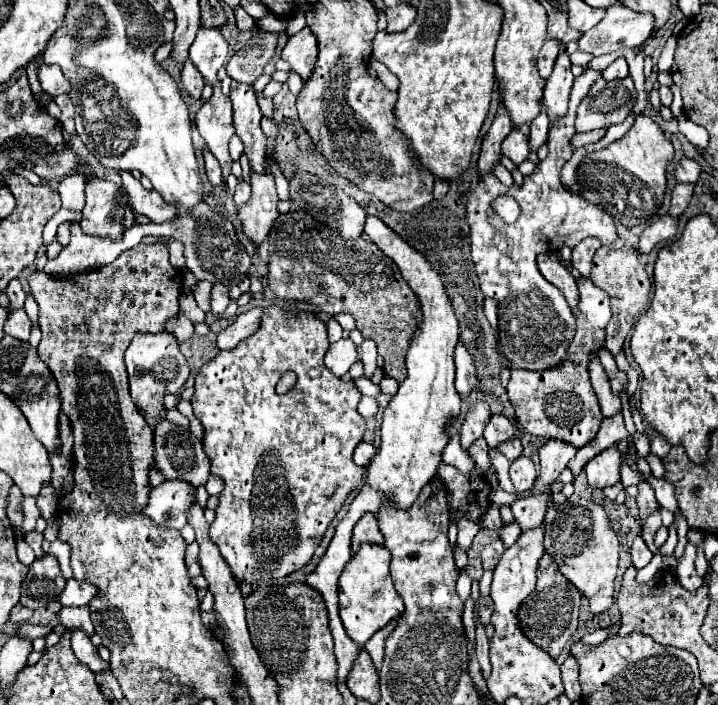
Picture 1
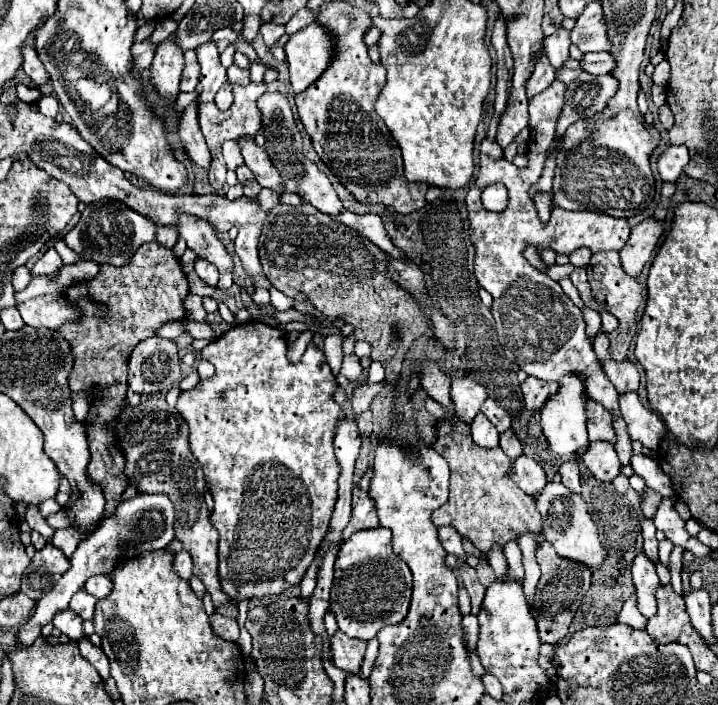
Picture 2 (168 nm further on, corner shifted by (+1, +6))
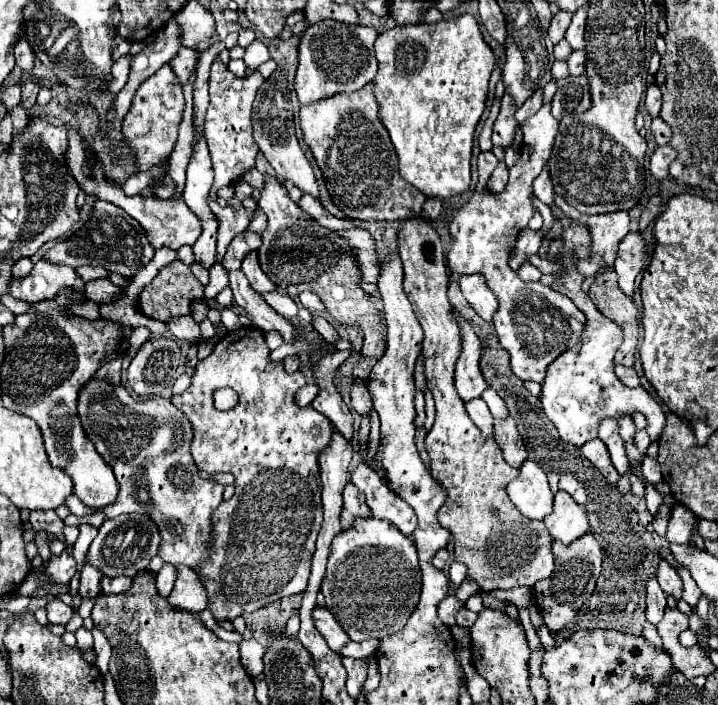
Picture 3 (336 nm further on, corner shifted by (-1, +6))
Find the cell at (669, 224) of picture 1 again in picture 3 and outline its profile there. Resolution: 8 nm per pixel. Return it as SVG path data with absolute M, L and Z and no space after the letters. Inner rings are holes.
M630 232L626 240L622 240L620 244L620 252L618 252L618 260L614 262L614 270L618 274L618 286L628 296L632 296L634 280L648 260L646 252L648 252L648 242L644 240L640 232Z

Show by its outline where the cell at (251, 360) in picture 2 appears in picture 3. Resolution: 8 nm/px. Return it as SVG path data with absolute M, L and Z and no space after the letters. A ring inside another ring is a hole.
M240 328L236 332L226 332L214 346L214 352L204 358L202 362L196 364L196 374L192 376L192 384L190 388L180 394L180 396L172 396L172 404L184 412L184 416L190 420L192 428L194 428L194 438L192 438L192 456L194 456L194 462L196 466L206 472L206 474L214 474L214 472L230 472L234 474L236 478L236 492L230 500L222 502L214 514L212 514L212 536L214 536L214 544L212 544L212 552L210 552L210 560L200 568L200 574L198 578L202 580L202 584L206 586L206 592L208 592L208 598L210 598L210 612L214 614L216 620L232 620L236 616L242 616L244 612L254 612L262 606L268 606L280 598L286 598L286 596L292 596L292 594L300 594L306 590L306 584L308 584L308 576L310 576L310 556L314 554L314 544L316 544L316 536L320 532L320 526L322 526L322 496L320 496L320 466L318 466L318 456L322 450L326 450L330 446L330 440L332 440L332 434L334 434L334 428L330 424L330 420L326 416L322 416L318 410L314 410L314 406L306 406L306 408L300 408L294 400L296 392L306 384L306 376L296 370L292 374L288 374L284 370L284 364L282 362L274 362L270 360L270 348L266 346L264 342L264 334L256 328ZM224 386L230 386L238 392L238 404L228 410L228 412L218 412L212 404L212 392L216 388L224 388Z

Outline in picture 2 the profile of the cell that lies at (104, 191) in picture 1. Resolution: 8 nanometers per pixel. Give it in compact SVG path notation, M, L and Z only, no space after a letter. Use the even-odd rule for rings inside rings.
M108 202L104 208L92 208L92 212L88 214L88 222L78 222L64 236L68 248L72 248L80 260L90 260L96 264L112 264L112 266L124 266L132 258L132 252L136 252L136 248L154 240L156 240L156 228L152 226L152 222L124 204L120 208L118 202Z

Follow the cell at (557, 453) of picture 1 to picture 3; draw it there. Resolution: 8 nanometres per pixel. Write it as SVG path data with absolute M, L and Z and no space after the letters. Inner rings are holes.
M556 206L552 208L552 214L558 216L564 224L564 250L560 252L556 262L564 264L564 280L562 282L554 282L552 288L564 292L568 298L572 298L572 302L586 314L586 328L584 328L584 336L582 340L566 350L562 356L558 356L558 360L554 360L554 364L550 364L546 378L542 382L542 394L540 394L540 402L542 402L542 410L546 414L546 418L556 426L560 438L564 442L570 442L574 446L582 446L588 440L598 436L598 424L602 418L606 416L618 416L618 414L634 414L634 412L644 412L644 416L648 418L648 428L654 434L654 442L660 438L664 426L666 426L666 414L662 410L662 406L644 390L644 388L628 388L624 386L616 374L614 374L614 352L618 350L618 344L622 340L622 330L610 322L606 316L602 316L598 312L598 308L594 306L594 302L588 298L588 294L584 294L580 290L580 284L584 282L584 276L580 276L576 272L576 266L572 262L572 258L568 256L568 252L572 248L578 250L580 258L588 256L588 244L590 244L590 234L586 232L586 228L582 228L578 222L568 220Z

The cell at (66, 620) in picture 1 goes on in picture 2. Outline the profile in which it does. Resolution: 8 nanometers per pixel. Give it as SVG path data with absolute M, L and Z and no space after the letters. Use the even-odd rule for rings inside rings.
M80 588L72 600L70 600L70 608L82 618L82 620L92 620L94 616L94 604L96 604L96 598L94 596L88 596L88 592L84 592L84 588Z

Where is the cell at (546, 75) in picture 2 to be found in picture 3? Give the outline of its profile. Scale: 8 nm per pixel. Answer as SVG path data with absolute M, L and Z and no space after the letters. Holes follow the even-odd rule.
M536 90L536 92L522 104L522 108L518 108L518 112L516 112L516 120L522 122L522 120L530 118L534 112L538 112L540 106L542 106L542 98L544 98L544 92L542 92L542 90Z

